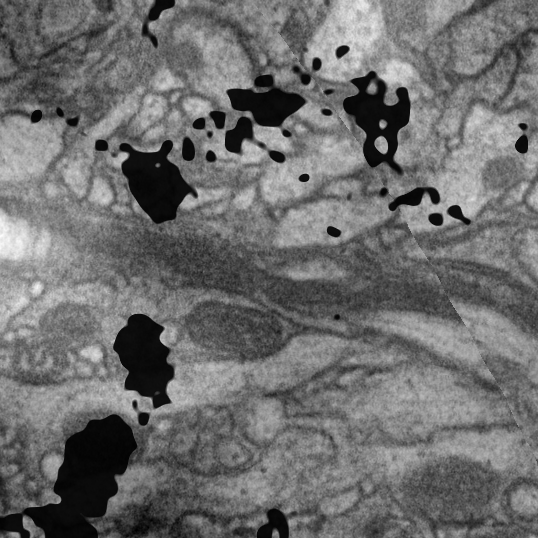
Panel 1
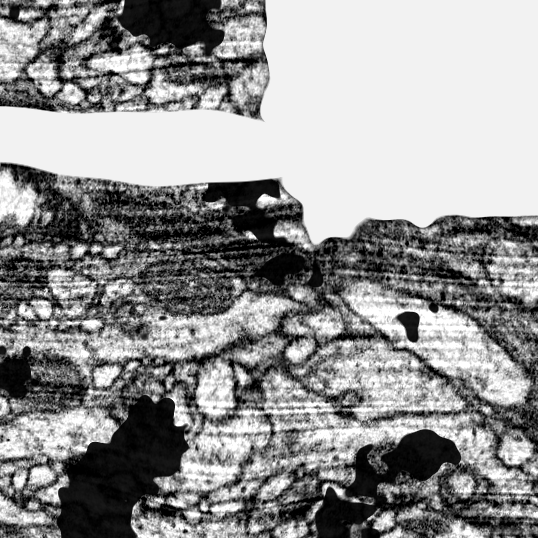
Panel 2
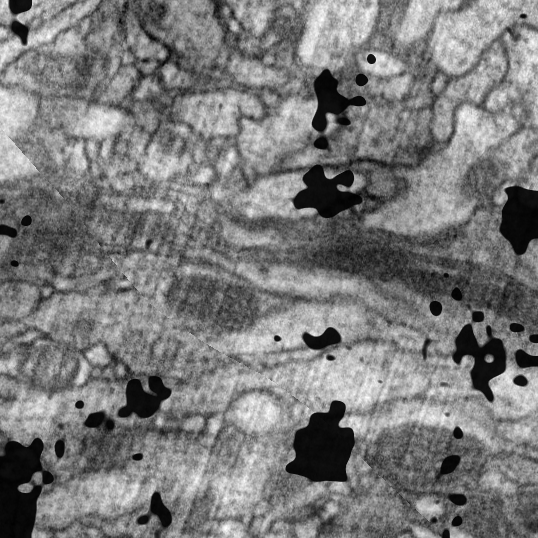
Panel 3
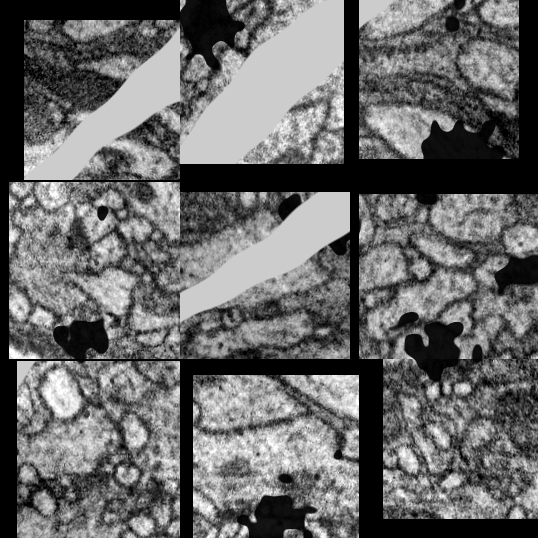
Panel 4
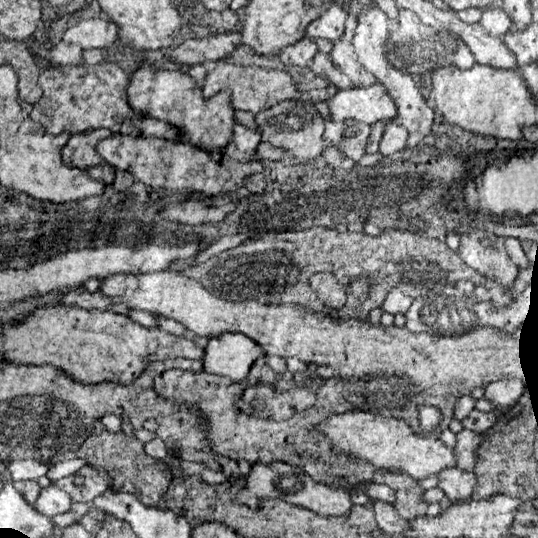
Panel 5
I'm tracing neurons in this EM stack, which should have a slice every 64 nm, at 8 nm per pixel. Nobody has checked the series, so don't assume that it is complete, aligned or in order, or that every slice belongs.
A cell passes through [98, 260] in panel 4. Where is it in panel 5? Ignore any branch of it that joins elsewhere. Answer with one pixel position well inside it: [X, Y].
[322, 67]

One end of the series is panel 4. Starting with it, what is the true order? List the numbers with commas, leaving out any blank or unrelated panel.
4, 2, 1, 5, 3

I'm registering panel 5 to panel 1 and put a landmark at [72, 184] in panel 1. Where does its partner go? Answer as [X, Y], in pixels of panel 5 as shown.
[421, 135]

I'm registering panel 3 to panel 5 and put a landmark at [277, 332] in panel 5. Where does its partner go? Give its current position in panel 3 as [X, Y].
[217, 389]

